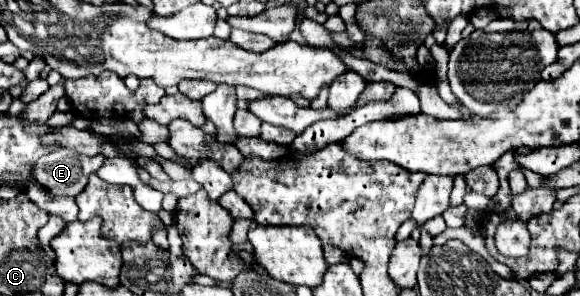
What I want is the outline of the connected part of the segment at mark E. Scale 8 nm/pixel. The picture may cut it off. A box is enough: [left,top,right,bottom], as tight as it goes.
[34,149,104,197]

